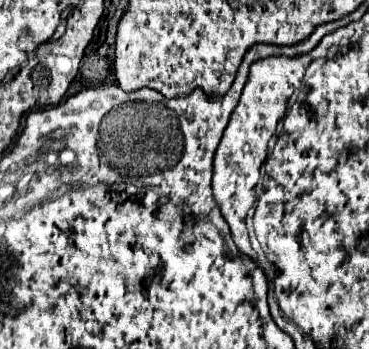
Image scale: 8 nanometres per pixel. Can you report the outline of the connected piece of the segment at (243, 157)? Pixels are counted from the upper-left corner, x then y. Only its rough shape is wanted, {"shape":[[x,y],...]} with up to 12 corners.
{"shape":[[316,59],[250,67],[214,153],[212,193],[232,239],[257,263],[244,217],[268,141]]}

